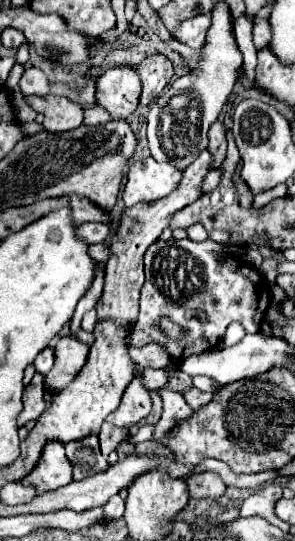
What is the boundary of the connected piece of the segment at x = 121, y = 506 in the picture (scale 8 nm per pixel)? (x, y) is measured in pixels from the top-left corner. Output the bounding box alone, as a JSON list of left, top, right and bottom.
[103,494,125,520]

